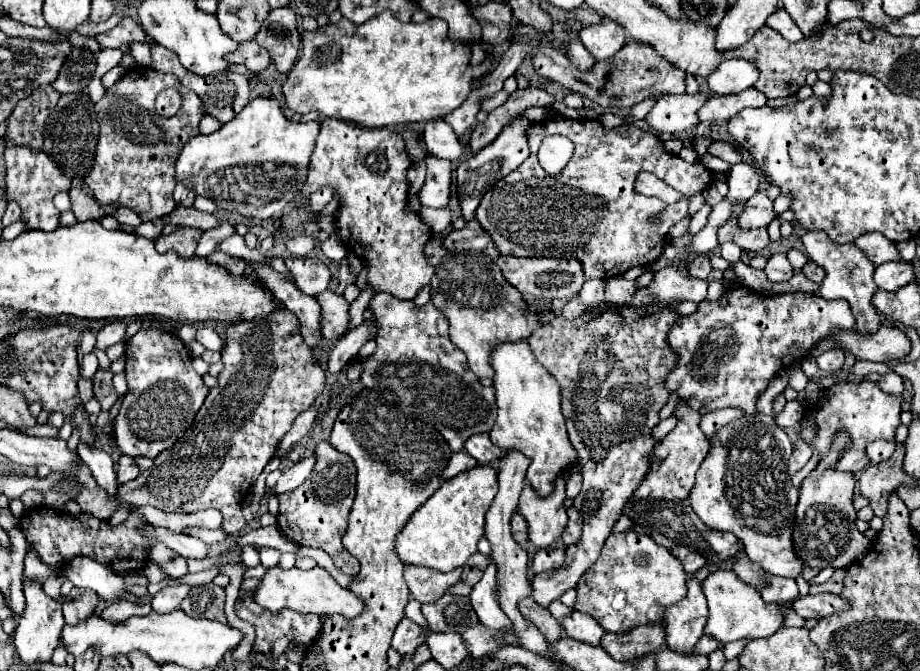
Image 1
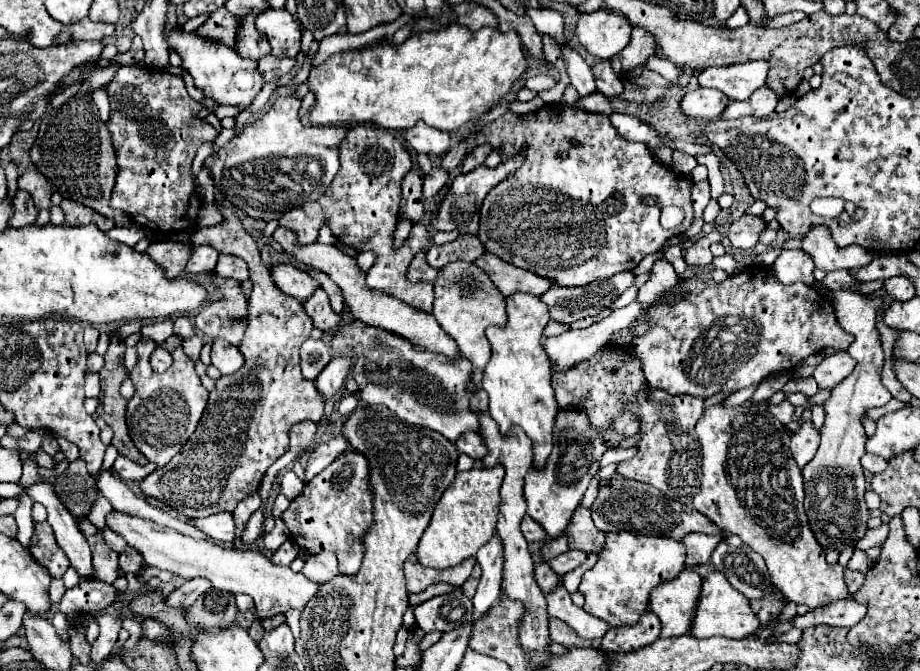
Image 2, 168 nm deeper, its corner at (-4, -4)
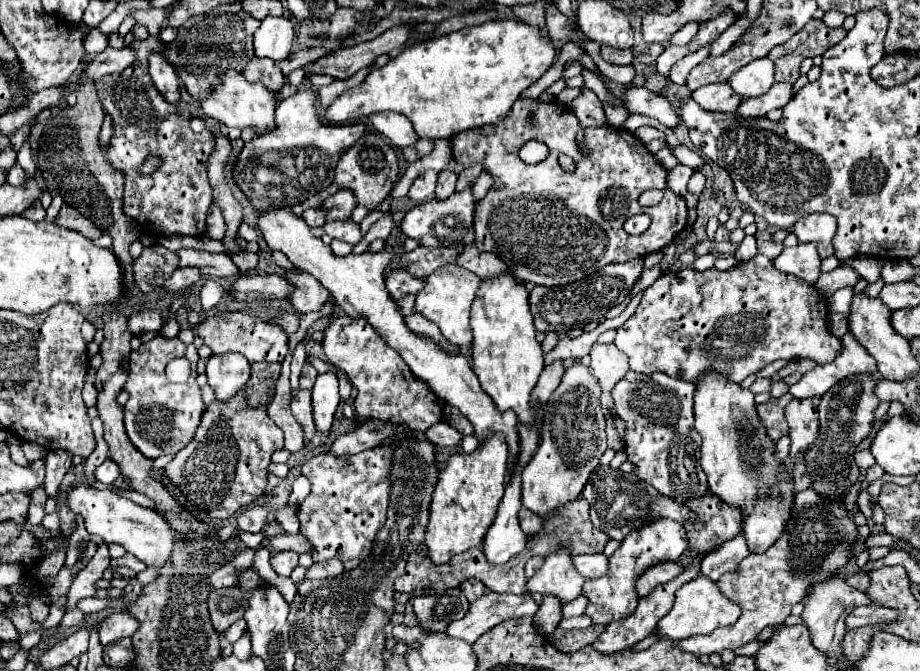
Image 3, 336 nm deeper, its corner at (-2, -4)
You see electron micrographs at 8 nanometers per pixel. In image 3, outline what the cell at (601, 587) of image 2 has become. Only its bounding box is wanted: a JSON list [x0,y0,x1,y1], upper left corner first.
[582,519,688,625]

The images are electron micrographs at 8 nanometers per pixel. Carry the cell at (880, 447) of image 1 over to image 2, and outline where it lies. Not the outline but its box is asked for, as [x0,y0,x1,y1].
[862,453,888,473]

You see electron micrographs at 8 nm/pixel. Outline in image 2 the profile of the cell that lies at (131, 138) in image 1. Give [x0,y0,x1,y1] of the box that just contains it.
[106,67,216,231]

